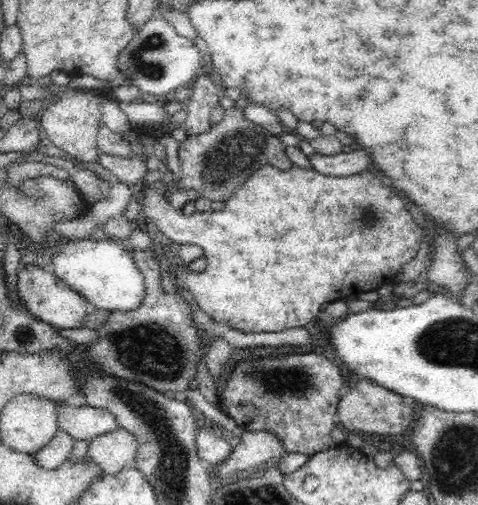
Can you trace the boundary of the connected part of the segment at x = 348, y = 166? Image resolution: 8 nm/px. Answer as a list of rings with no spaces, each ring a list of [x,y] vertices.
[[[352,147],[336,156],[321,156],[311,154],[307,157],[311,170],[324,176],[343,178],[356,173],[361,173],[372,164],[369,154],[361,148]]]

